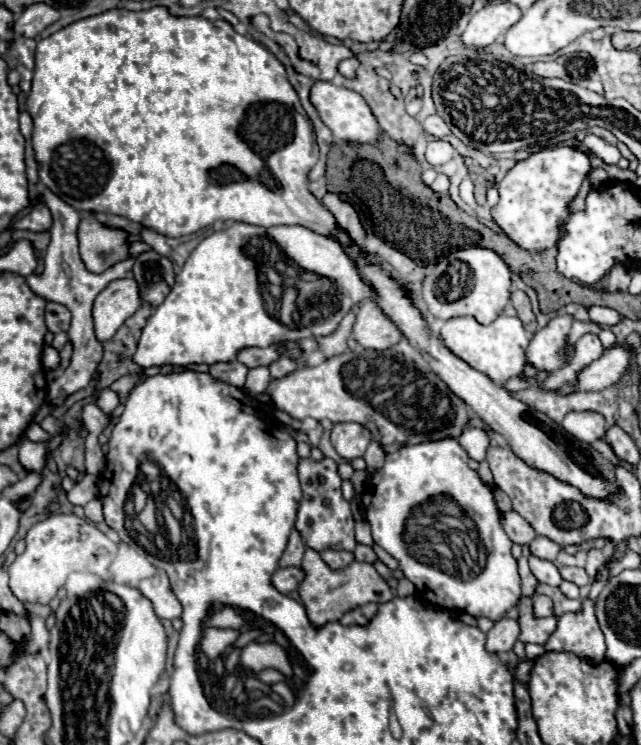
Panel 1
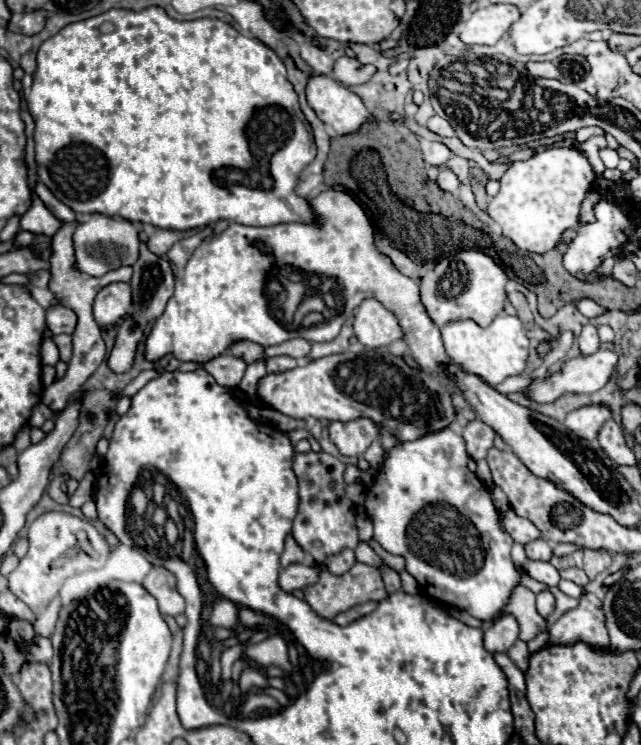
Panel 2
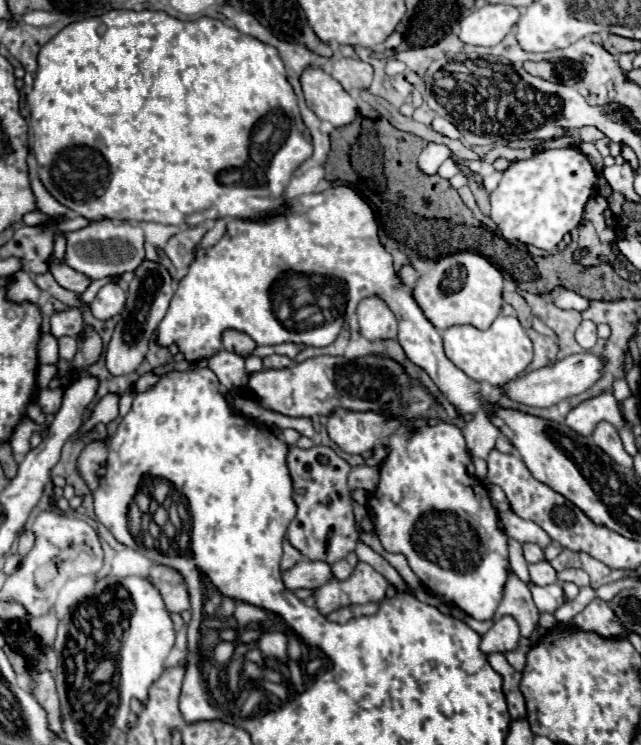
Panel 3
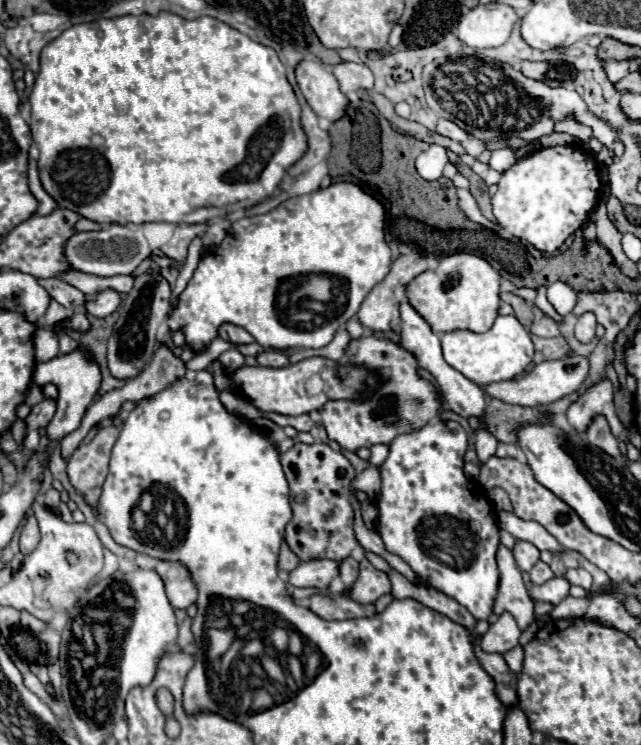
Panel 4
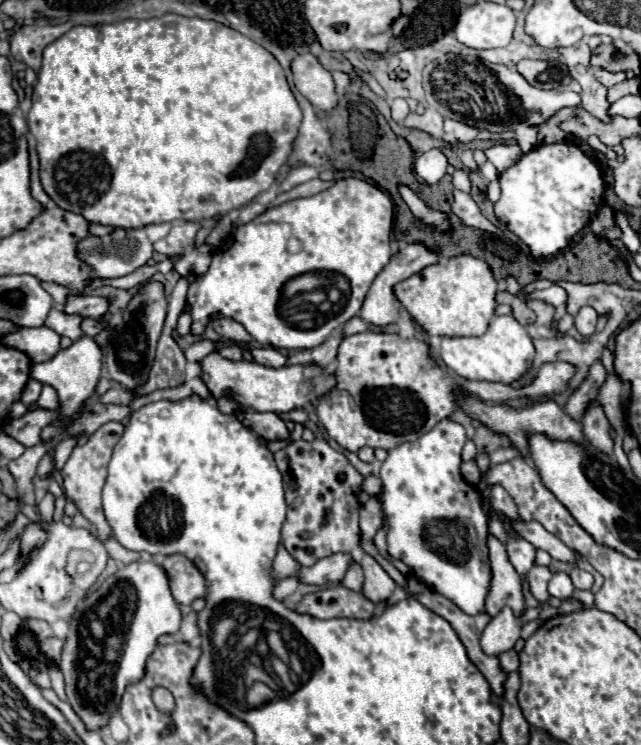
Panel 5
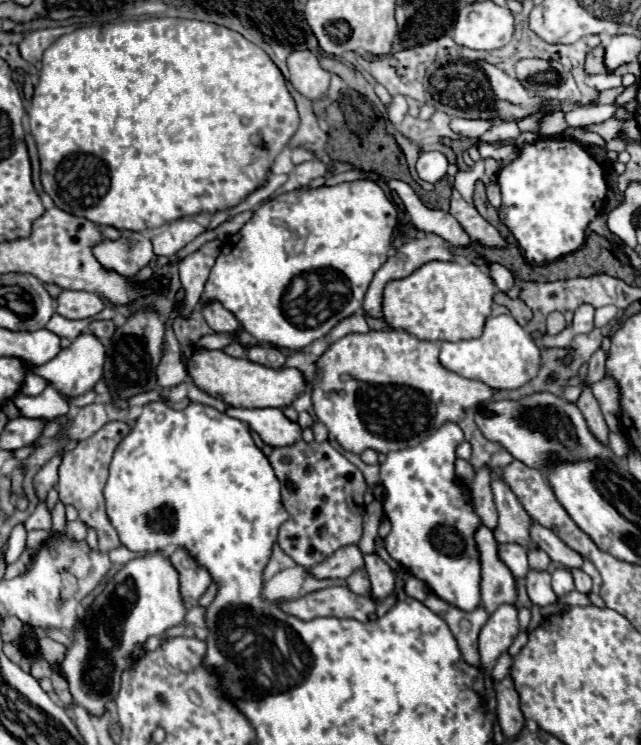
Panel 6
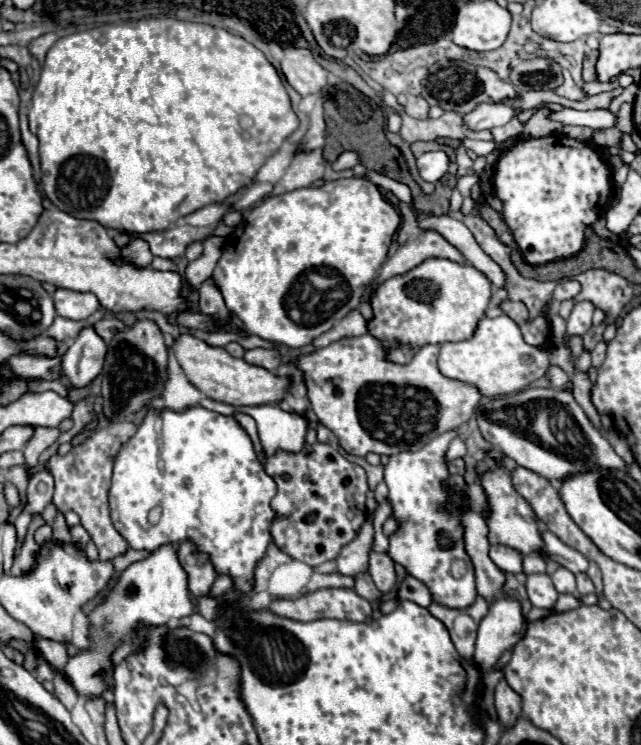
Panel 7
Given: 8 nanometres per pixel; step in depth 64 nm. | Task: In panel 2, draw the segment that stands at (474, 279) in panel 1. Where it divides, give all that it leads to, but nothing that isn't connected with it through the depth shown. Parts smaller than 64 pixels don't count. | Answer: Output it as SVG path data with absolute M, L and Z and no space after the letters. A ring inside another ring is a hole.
M460 250L458 254L440 260L420 280L420 296L428 316L438 326L464 318L470 318L480 326L488 326L504 310L506 282L506 270L492 256L480 250Z

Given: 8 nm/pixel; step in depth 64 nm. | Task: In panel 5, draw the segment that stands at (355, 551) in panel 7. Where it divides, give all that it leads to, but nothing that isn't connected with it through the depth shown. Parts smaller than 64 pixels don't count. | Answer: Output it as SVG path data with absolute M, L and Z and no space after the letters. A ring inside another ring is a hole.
M350 554L328 556L328 558L318 560L314 566L302 566L300 572L296 574L296 578L302 584L316 584L316 586L336 584L344 578L344 572L350 562L352 562Z

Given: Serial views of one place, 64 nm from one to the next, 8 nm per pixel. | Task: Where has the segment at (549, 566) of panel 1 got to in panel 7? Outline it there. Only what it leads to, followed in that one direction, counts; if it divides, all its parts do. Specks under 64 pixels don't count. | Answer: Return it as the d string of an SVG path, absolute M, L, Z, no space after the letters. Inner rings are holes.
M528 574L526 582L528 598L538 608L554 608L558 600L556 588L552 588L552 580L548 574Z

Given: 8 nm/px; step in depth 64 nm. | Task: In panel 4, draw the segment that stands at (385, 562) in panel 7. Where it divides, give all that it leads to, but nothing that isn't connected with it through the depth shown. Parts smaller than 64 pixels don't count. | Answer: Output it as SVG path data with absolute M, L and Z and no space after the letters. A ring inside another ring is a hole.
M368 560L360 562L360 574L356 578L356 582L346 588L348 596L360 604L372 604L376 602L380 596L390 592L390 580L388 576L384 576L384 572L376 572L376 568L372 568L372 564L368 564Z

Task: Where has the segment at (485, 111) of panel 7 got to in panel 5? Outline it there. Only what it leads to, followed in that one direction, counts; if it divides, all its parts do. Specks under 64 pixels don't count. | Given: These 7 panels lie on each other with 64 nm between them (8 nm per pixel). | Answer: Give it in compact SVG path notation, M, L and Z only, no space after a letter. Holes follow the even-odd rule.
M444 120L444 140L446 142L468 144L476 138L478 132L480 132L478 128L468 128L466 124L460 124L456 120Z

